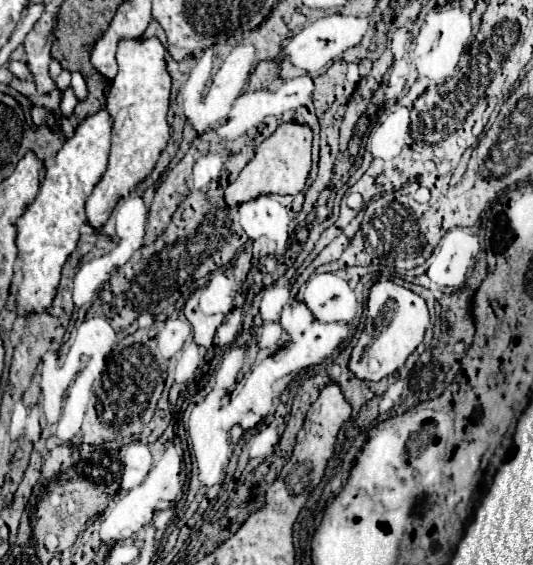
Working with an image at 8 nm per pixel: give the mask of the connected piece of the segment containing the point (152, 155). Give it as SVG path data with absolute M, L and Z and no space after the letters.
M139 37L139 41L123 39L117 45L119 73L111 83L111 91L105 103L113 119L111 155L99 185L95 185L93 193L87 199L87 219L95 229L105 225L115 203L153 171L159 153L169 141L167 109L171 93L171 75L167 71L163 55L165 47L157 37Z

